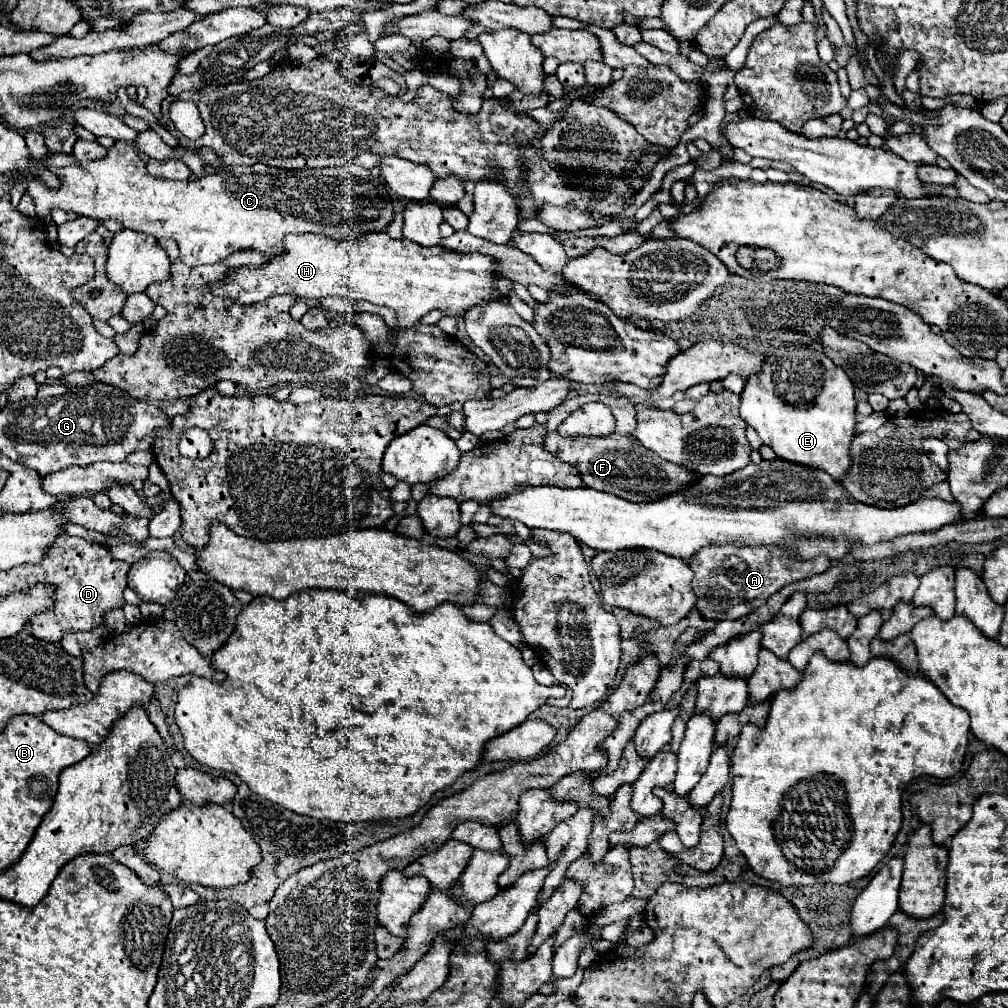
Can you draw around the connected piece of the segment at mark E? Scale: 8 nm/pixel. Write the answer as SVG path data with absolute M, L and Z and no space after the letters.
M773 338L767 344L765 360L761 366L761 372L747 378L745 388L741 392L741 418L753 426L763 440L763 444L771 446L779 458L785 458L789 462L821 468L829 472L835 480L841 480L847 468L851 466L849 458L849 446L853 440L853 428L855 428L855 386L845 376L843 368L837 368L833 360L829 360L825 348L821 348L821 342L813 340L811 344L791 342L785 338Z

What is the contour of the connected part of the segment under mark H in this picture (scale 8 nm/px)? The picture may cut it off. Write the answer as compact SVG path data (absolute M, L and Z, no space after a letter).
M313 232L285 238L285 252L267 260L261 268L239 268L223 280L211 282L209 292L231 298L237 304L257 304L275 294L293 294L305 300L327 296L367 300L397 312L397 328L417 324L427 312L439 308L447 316L461 316L465 310L487 300L501 298L491 286L495 276L493 260L477 252L453 252L441 246L421 246L411 240L393 240L387 232L369 232L365 240L343 244Z

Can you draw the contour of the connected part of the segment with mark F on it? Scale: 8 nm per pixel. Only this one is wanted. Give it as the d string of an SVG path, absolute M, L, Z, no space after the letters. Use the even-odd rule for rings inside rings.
M569 394L565 404L559 404L553 408L553 412L547 412L547 444L545 450L553 452L559 456L563 462L569 462L579 468L581 478L587 488L601 490L615 494L619 498L631 500L631 502L653 502L657 498L663 498L667 494L673 494L681 490L685 484L693 482L697 478L695 472L689 472L683 466L671 464L667 460L661 460L657 454L649 452L643 448L631 432L637 426L637 406L629 402L625 396L615 396L615 394ZM587 402L603 402L611 408L615 420L617 420L617 430L609 436L575 436L575 438L563 438L557 432L557 426L569 416L569 412L581 408Z

